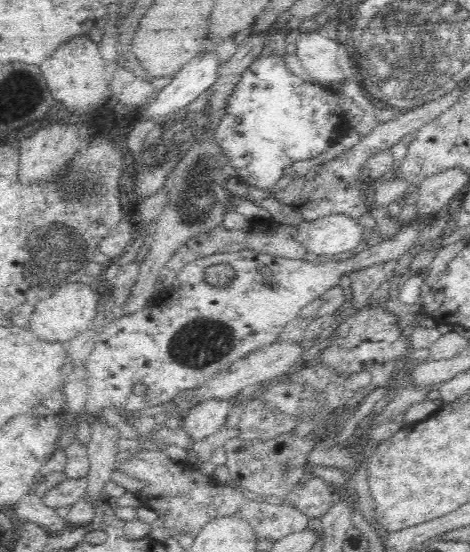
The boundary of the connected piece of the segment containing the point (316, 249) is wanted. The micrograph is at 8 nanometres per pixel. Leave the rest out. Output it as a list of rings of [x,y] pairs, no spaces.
[[[329,214],[322,218],[305,220],[296,229],[295,240],[318,256],[345,257],[354,254],[365,233],[359,219],[343,214]]]

